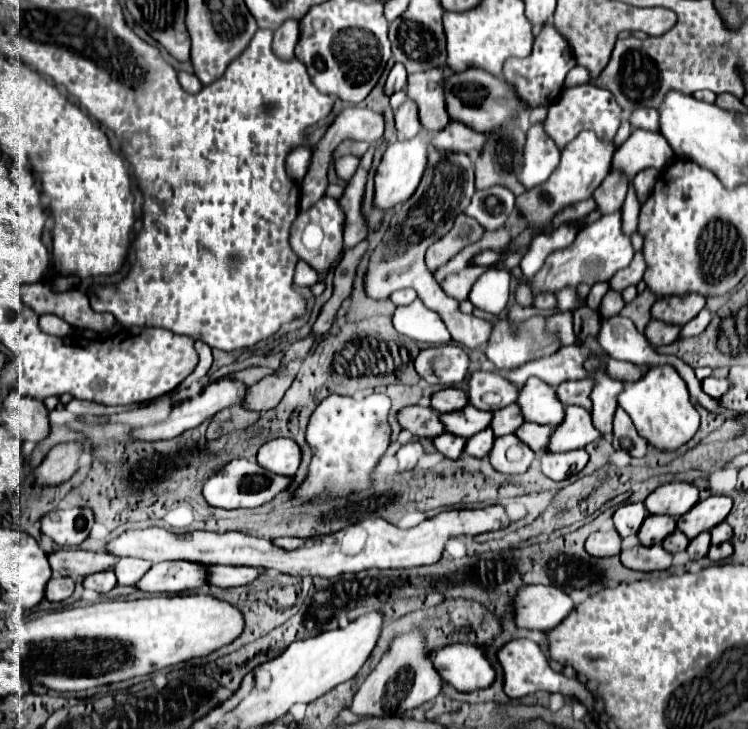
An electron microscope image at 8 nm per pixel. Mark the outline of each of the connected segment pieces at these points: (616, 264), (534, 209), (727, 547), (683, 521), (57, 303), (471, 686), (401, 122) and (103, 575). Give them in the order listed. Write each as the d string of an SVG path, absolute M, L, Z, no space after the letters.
M622 210L604 214L590 226L582 228L568 250L564 248L564 250L552 252L546 258L546 264L542 266L542 270L534 278L530 278L532 294L544 292L544 290L556 292L564 286L578 286L580 282L586 282L592 286L598 280L610 280L614 272L618 272L620 268L626 268L632 262L632 256L634 256L632 240L622 230Z
M584 130L582 134L578 134L578 138L574 138L574 142L566 146L566 150L562 150L560 164L552 172L552 176L544 184L530 188L516 198L516 204L520 206L524 218L528 220L528 226L542 228L564 206L590 198L590 194L594 192L594 186L600 186L602 178L606 178L606 174L612 170L614 152L616 152L616 144L612 140L598 138L596 132L592 130Z
M724 542L724 544L718 544L718 546L710 546L710 552L708 552L708 558L712 562L720 562L724 558L728 558L732 554L732 544L730 542Z
M710 496L678 518L678 530L682 530L692 540L700 532L712 530L716 524L724 522L726 516L730 514L730 508L732 508L730 496Z
M36 282L22 286L22 300L36 314L56 314L74 328L90 328L98 334L104 334L118 326L112 314L94 312L88 296L80 290L52 292L46 282Z
M476 642L440 648L434 656L434 666L438 666L442 680L460 692L488 688L496 680L494 664L486 656L484 646Z
M406 98L406 102L396 110L396 130L398 130L398 140L412 138L418 134L422 128L420 118L418 118L418 106L414 100Z
M112 570L90 574L84 578L84 588L94 590L98 594L108 594L116 586L116 574Z

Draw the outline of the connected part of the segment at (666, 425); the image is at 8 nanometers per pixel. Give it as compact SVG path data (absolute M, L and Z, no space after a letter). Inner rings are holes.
M670 364L650 366L640 380L626 384L624 390L618 394L618 404L632 418L638 434L660 450L676 450L678 446L686 444L700 426L700 416L690 402L686 382Z

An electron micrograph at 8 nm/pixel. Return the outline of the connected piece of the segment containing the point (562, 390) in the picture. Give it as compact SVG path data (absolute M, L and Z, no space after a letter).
M568 380L562 382L558 386L558 396L566 402L566 404L576 404L582 408L590 410L590 400L586 400L590 396L590 380Z

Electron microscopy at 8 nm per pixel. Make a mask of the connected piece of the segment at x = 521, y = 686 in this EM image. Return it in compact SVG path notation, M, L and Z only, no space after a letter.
M518 638L508 642L500 652L498 652L498 660L504 668L504 692L510 698L522 698L526 694L534 694L538 690L542 692L560 692L564 696L574 696L578 698L582 704L586 704L588 708L594 708L596 698L592 696L592 692L588 690L588 686L584 682L580 682L576 676L568 678L562 672L556 672L550 664L546 654L540 650L538 644L526 640L526 638Z

